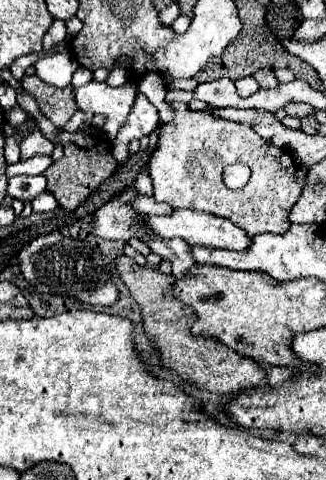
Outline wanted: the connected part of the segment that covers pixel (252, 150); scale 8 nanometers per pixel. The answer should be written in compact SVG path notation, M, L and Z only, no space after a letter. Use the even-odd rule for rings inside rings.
M173 103L177 115L171 123L159 127L157 151L149 161L153 179L153 197L171 207L213 213L233 221L245 229L249 237L259 233L285 233L293 225L289 221L291 207L301 195L293 155L267 143L251 125L233 123L209 115L189 111L185 103ZM229 163L243 163L251 169L251 179L241 189L229 189L223 183L223 169Z

